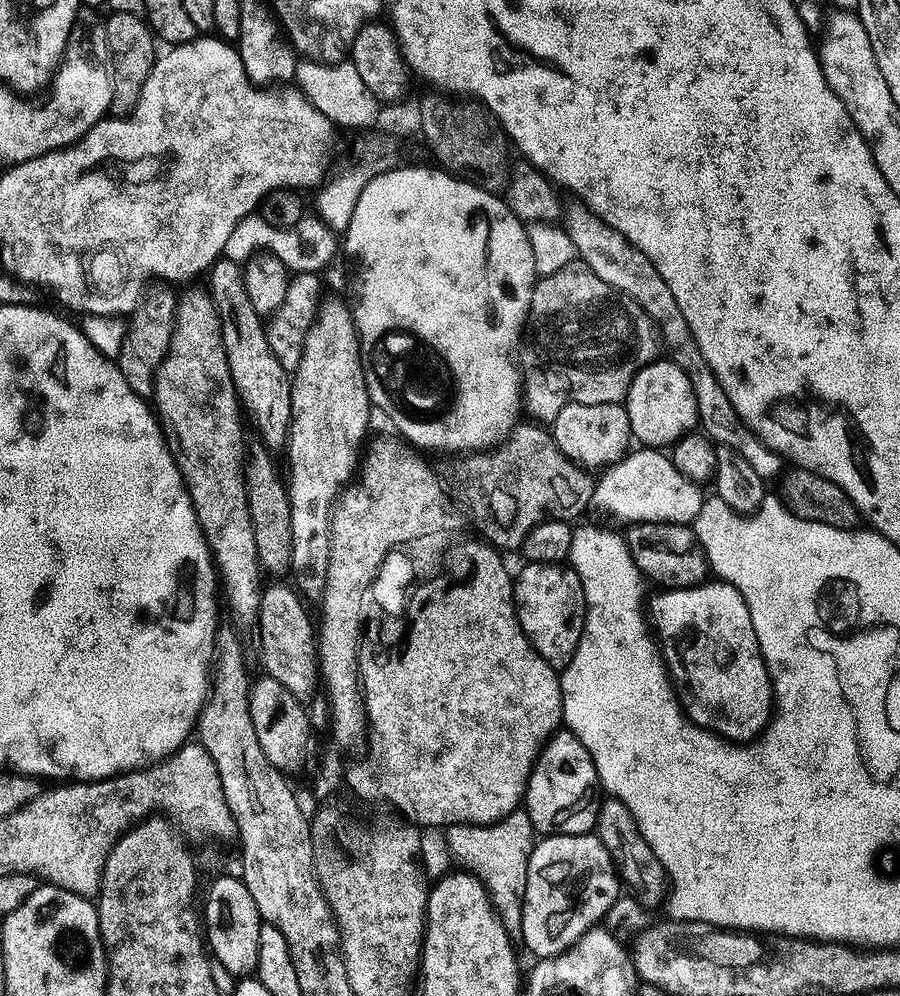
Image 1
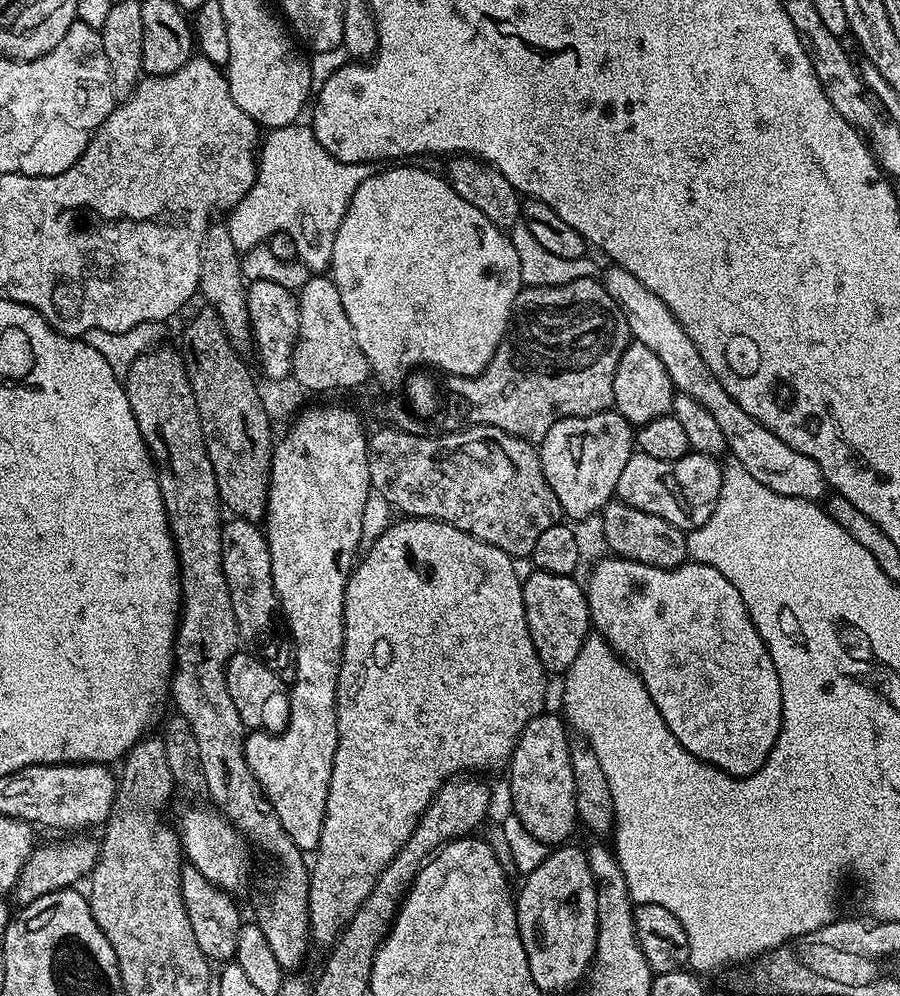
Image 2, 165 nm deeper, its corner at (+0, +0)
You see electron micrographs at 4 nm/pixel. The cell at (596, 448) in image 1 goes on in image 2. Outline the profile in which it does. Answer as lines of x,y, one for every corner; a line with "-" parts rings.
615,410
595,412
589,416
567,416
550,426
543,440
539,441
538,451
542,474
558,498
561,513
569,516
569,521
584,520
587,516
595,517
616,496
618,478
622,478
622,469
634,454
634,428
621,412

